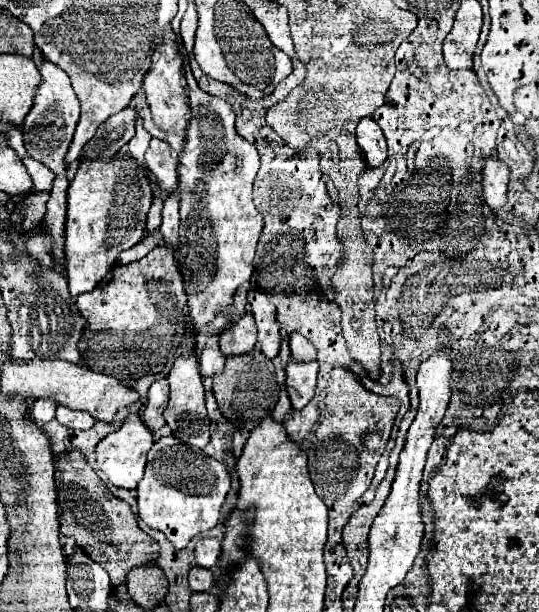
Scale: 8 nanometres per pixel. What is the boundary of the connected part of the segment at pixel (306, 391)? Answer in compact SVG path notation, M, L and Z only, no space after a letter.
M295 358L289 360L285 368L287 372L285 388L295 410L305 408L313 398L315 384L317 384L317 370L319 370L317 362L299 362Z

